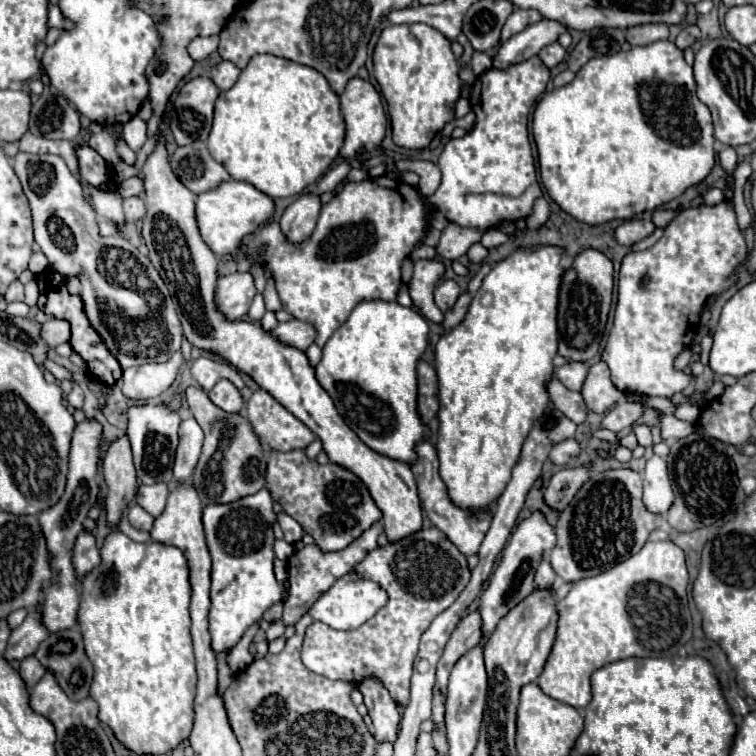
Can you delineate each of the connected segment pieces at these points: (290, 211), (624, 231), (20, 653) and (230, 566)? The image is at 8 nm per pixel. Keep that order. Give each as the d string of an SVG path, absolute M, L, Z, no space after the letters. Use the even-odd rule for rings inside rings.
M304 194L296 202L292 202L286 212L280 218L282 234L290 244L302 244L302 240L310 238L310 232L314 232L318 212L322 204L318 196Z
M630 220L630 222L620 224L614 230L614 236L616 236L616 242L618 244L632 246L632 244L640 242L642 238L650 236L654 230L656 230L656 226L650 220Z
M36 608L26 616L26 620L16 630L12 630L8 648L2 654L2 658L6 658L8 662L12 660L22 662L36 652L38 644L46 640L46 636L48 636L48 630L40 622L40 608Z
M268 488L232 504L210 504L202 512L206 544L212 556L210 636L216 652L224 652L234 646L250 624L260 620L272 604L282 600L282 588L278 586L272 570L274 534L270 524L274 520L276 514L272 510Z

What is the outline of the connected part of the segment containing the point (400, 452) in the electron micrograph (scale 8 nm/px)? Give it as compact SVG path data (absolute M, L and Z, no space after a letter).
M362 302L358 304L350 318L332 334L324 346L324 356L316 366L316 378L322 388L330 394L336 410L344 422L358 434L358 438L372 450L414 464L414 444L418 440L430 440L430 428L418 416L418 378L416 364L428 346L428 324L412 308L400 306L398 302Z

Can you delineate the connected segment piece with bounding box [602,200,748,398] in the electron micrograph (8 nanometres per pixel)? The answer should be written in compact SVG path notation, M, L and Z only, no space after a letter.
M724 200L714 206L700 204L696 208L684 210L678 218L674 218L664 236L644 252L628 252L620 266L620 280L618 280L618 304L614 314L614 326L610 330L606 348L602 352L602 360L610 368L612 384L630 394L644 394L644 396L666 396L672 398L676 392L682 392L688 387L693 378L697 378L704 371L700 361L695 362L691 374L676 372L672 362L674 358L692 344L696 336L696 328L700 324L700 314L710 294L720 294L732 284L734 268L746 258L746 242L740 234L736 212L732 202Z

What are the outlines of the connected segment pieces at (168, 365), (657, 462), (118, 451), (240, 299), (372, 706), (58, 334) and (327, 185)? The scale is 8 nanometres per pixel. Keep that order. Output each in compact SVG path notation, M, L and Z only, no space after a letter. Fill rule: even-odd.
M176 354L162 364L144 364L138 368L126 368L122 374L122 392L132 400L150 400L162 396L174 382L182 356Z
M652 456L650 460L646 460L642 478L644 478L644 506L646 506L646 510L666 516L666 512L674 504L674 492L670 488L666 460L660 456Z
M118 436L110 446L102 460L102 472L104 480L108 484L108 496L106 496L106 512L108 512L108 524L116 526L122 510L128 506L128 502L136 494L136 470L132 464L132 450L128 436Z
M234 272L222 276L216 288L218 308L232 320L248 314L252 298L256 294L254 276L250 272Z
M368 678L368 680L360 682L358 690L364 696L364 704L366 704L372 724L374 724L374 740L378 744L394 742L398 738L400 714L398 714L396 702L388 694L388 690L376 678Z
M50 318L40 328L42 328L42 340L46 340L50 348L56 348L58 344L64 344L70 340L70 324L66 320Z
M342 161L326 173L323 176L325 178L320 179L312 193L321 195L325 192L333 191L340 181L346 178L350 170L350 165L346 161Z

